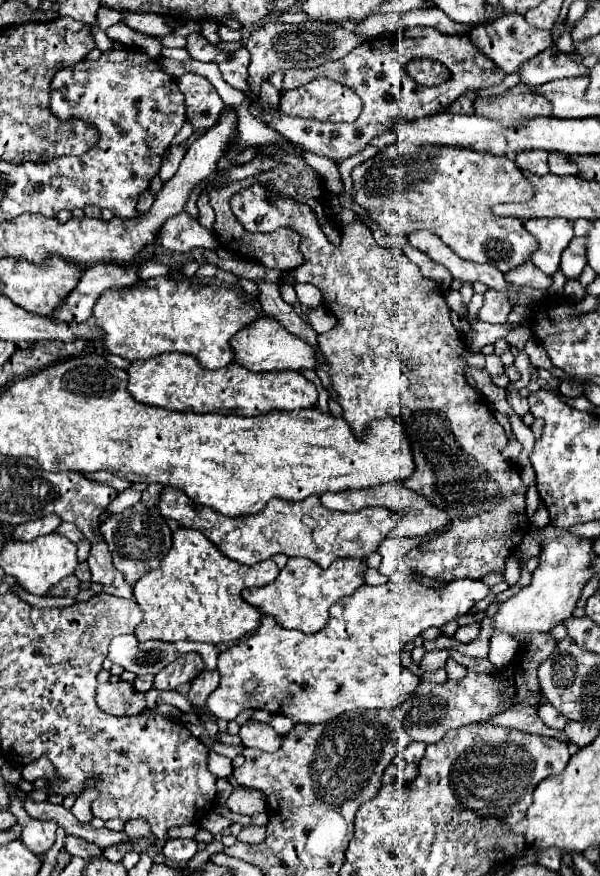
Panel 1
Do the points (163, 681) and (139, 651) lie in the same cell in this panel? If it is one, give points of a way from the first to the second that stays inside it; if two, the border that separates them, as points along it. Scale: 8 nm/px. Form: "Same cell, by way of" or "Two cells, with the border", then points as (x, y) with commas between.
Two cells, with the border (154, 675), (161, 672), (163, 668), (177, 660), (178, 657), (194, 651), (202, 656), (206, 669)

